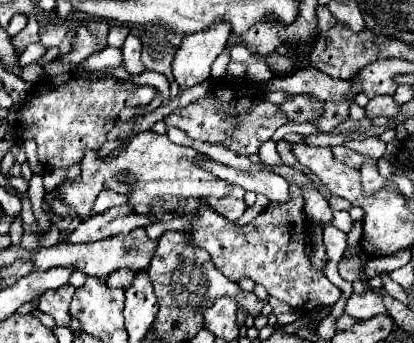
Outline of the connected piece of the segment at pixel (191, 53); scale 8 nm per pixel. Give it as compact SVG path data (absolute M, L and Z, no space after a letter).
M219 22L207 30L183 38L181 48L173 60L173 76L179 84L179 92L185 92L209 78L211 66L225 50L229 34L231 26L227 22Z

